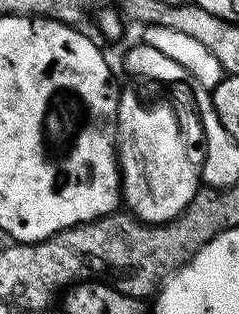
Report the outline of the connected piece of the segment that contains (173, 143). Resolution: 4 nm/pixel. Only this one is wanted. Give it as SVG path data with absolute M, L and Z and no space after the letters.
M132 87L123 88L119 92L117 146L122 199L127 210L138 220L150 225L163 225L178 220L191 205L200 188L200 169L189 155L191 153L189 146L178 136L177 122L173 115L153 103L149 106L140 105L139 100L134 99L135 96L135 88Z

